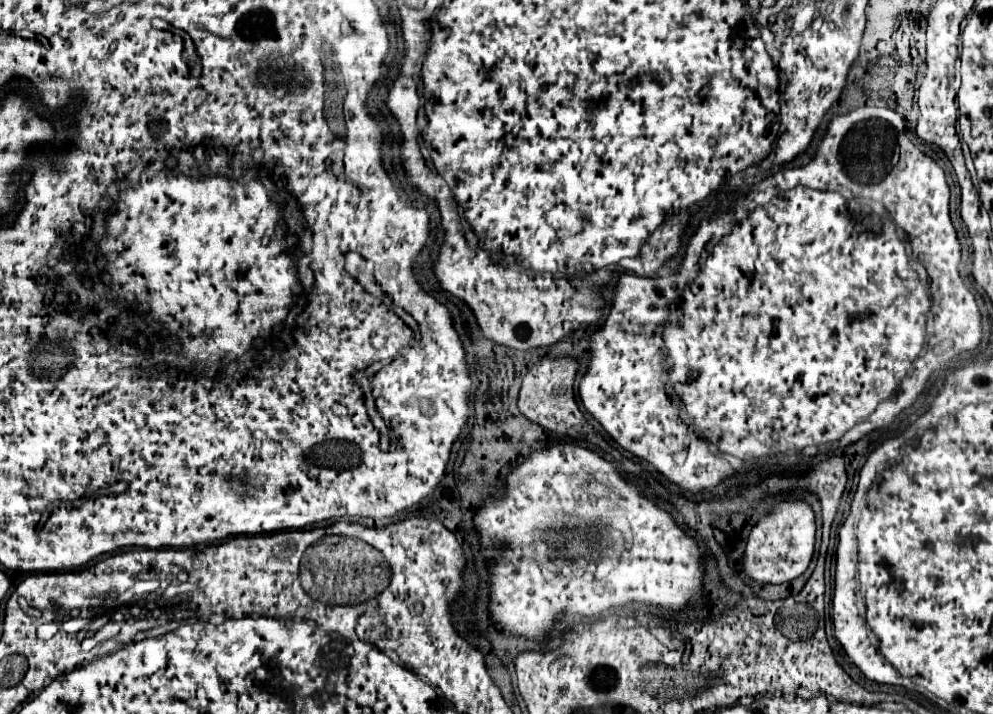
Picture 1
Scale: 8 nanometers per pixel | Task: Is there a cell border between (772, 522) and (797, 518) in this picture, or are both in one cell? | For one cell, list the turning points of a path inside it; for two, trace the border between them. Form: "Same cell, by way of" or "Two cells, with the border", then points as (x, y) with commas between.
Same cell, by way of (786, 516)

